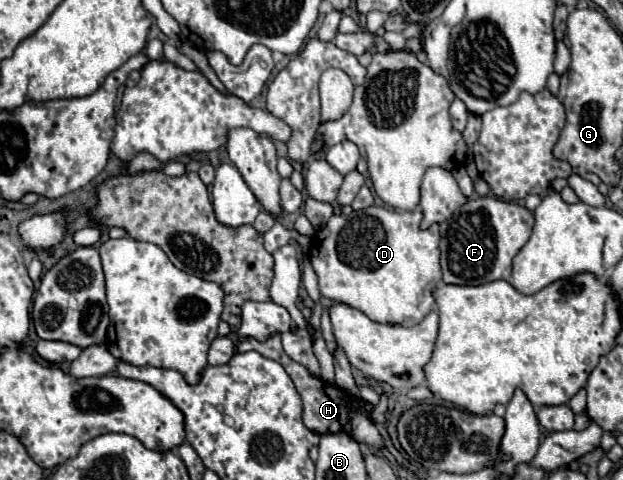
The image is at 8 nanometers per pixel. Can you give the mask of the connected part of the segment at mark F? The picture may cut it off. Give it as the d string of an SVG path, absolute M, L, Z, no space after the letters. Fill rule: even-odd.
M475 197L459 207L451 219L441 223L441 269L449 285L485 285L497 279L509 279L511 261L529 241L533 213L519 203L507 203L497 197Z

